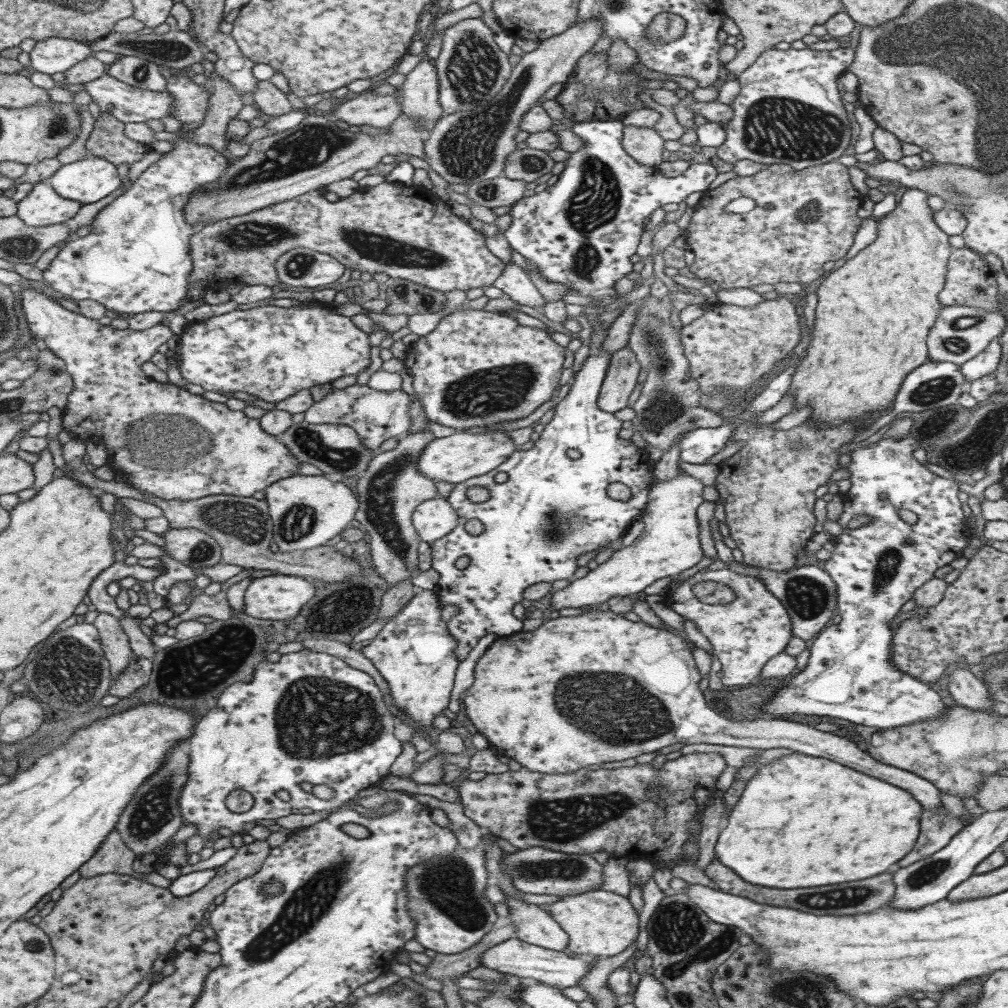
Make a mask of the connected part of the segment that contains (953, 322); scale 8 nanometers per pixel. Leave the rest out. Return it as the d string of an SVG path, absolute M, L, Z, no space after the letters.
M946 305L928 334L927 349L929 359L935 362L952 362L964 364L982 353L992 339L999 338L1007 327L1005 310L990 311L990 308L973 307L972 305Z

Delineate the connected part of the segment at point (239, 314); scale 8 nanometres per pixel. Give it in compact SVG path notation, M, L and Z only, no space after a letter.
M312 300L289 308L264 305L248 310L236 309L190 323L180 335L175 352L178 368L188 383L229 396L234 392L248 392L259 400L277 403L300 390L333 383L342 376L358 376L370 366L370 348L369 334L356 327L350 317Z

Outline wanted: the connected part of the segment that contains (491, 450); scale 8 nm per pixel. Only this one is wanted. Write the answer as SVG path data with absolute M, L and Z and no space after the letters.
M492 430L491 432L483 432L482 434L472 434L470 432L461 431L450 436L435 438L429 445L426 445L422 449L422 454L419 456L417 469L434 482L444 480L444 482L450 482L450 484L458 484L469 478L489 473L498 465L506 462L506 459L515 450L515 444L512 442L512 439L509 438L509 434L504 430Z

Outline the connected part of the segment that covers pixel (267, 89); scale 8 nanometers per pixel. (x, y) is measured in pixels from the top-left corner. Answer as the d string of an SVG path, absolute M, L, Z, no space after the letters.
M268 80L258 82L256 93L254 93L254 107L261 111L262 116L267 119L280 117L292 112L293 108L288 101L287 94L280 91Z

